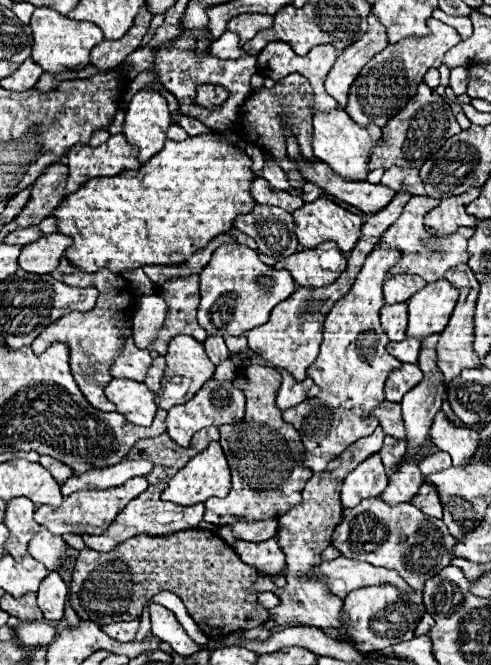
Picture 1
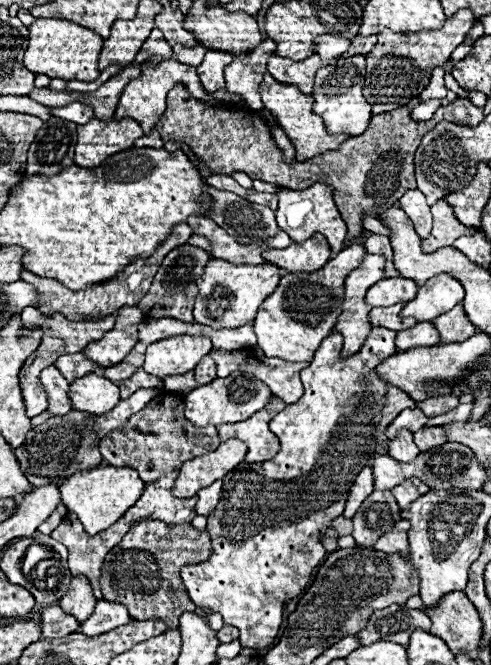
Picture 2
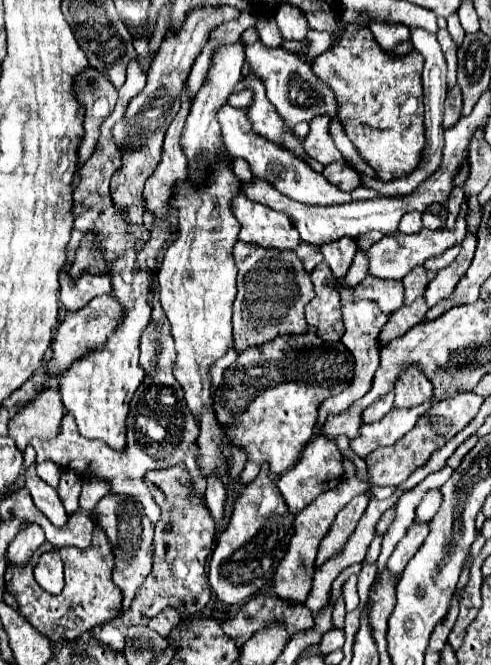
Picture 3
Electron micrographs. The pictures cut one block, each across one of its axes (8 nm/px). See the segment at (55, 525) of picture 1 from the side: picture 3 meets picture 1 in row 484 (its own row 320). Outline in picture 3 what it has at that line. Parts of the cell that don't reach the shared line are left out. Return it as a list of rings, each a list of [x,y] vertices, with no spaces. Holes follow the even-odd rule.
[[[128,226],[128,232],[134,240],[134,246],[124,252],[124,256],[118,256],[110,266],[104,260],[104,252],[100,250],[100,238],[96,234],[84,234],[82,246],[78,246],[70,274],[72,280],[80,278],[84,272],[88,274],[108,274],[112,278],[112,292],[110,296],[116,298],[120,304],[124,304],[124,320],[118,324],[116,332],[106,340],[104,348],[88,352],[80,360],[76,360],[60,378],[58,388],[62,396],[62,404],[68,412],[74,414],[78,432],[84,438],[100,438],[110,448],[122,452],[126,446],[126,416],[128,416],[128,404],[138,390],[140,382],[144,380],[144,370],[140,368],[138,356],[140,356],[140,336],[146,328],[152,308],[148,306],[148,290],[152,282],[152,272],[146,268],[136,266],[136,250],[142,248],[150,240],[150,232],[140,226]]]

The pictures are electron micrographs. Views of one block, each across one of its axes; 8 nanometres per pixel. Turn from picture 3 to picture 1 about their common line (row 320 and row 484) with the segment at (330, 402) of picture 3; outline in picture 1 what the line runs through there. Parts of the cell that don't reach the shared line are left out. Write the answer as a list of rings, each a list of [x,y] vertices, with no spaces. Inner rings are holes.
[[[372,454],[362,464],[358,464],[352,472],[346,474],[344,486],[342,486],[344,508],[354,508],[362,500],[382,494],[386,482],[388,482],[388,476],[382,466],[380,454]]]

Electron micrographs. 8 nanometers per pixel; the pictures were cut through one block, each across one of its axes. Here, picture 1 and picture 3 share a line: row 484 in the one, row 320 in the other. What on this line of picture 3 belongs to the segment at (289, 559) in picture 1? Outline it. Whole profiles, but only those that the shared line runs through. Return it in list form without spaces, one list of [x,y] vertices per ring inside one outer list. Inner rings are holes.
[[[322,262],[310,276],[316,296],[306,306],[306,324],[316,328],[316,334],[322,340],[338,342],[344,336],[344,324],[340,314],[340,294],[334,290],[332,272],[328,264]]]

